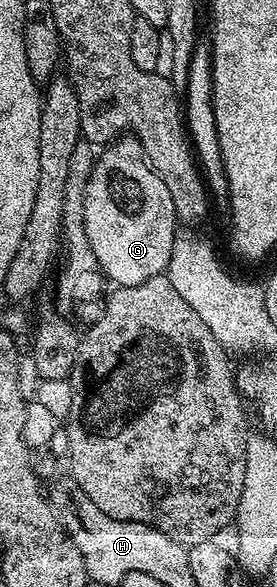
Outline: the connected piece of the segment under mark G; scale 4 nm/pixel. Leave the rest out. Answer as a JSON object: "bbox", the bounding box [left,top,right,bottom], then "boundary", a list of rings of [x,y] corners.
{"bbox":[82,136,178,286],"boundary":[[[121,136],[101,153],[104,154],[97,159],[96,166],[88,177],[88,186],[84,189],[84,202],[82,202],[90,247],[93,248],[99,268],[113,281],[111,283],[113,286],[146,283],[146,279],[161,276],[170,263],[170,255],[174,251],[174,243],[178,236],[174,199],[166,183],[142,156],[140,142],[135,137]]]}

